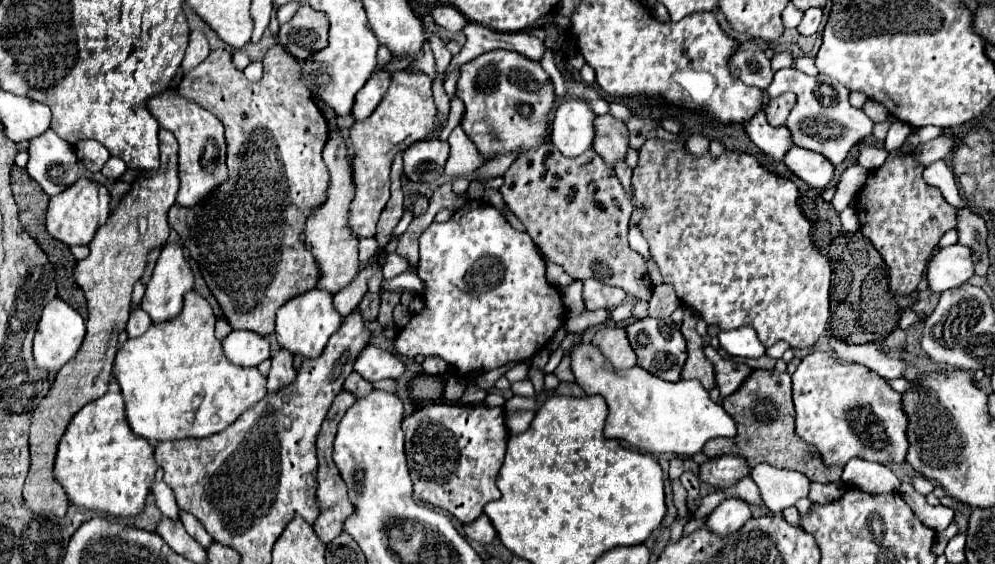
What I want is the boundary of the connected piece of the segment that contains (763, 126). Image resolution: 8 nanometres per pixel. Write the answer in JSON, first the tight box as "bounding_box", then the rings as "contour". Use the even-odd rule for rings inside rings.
{"bounding_box":[747,112,795,160],"contour":[[[757,112],[751,118],[751,122],[747,124],[747,134],[757,148],[761,148],[767,156],[775,160],[783,160],[785,152],[789,152],[791,146],[795,146],[791,140],[791,132],[787,132],[787,126],[773,128],[763,112]]]}

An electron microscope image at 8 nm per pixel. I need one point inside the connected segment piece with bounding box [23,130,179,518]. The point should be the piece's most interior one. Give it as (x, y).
(119, 251)

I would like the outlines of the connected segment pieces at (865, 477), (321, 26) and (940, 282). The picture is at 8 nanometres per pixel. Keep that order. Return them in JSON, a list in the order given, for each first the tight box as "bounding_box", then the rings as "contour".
[{"bounding_box":[841,458,899,494],"contour":[[[851,458],[845,468],[841,480],[847,486],[859,488],[867,494],[887,494],[887,492],[899,492],[899,478],[889,466],[867,462],[861,458]]]},{"bounding_box":[279,4,327,62],"contour":[[[301,4],[299,12],[295,12],[295,16],[281,26],[279,42],[301,62],[309,54],[327,46],[327,32],[327,14],[313,10],[309,4]]]},{"bounding_box":[927,244,973,292],"contour":[[[953,244],[937,250],[937,254],[929,260],[927,280],[933,292],[945,292],[949,288],[957,288],[973,276],[971,250]]]}]

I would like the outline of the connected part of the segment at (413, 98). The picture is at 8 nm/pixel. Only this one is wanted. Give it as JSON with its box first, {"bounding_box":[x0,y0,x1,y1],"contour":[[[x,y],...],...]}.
{"bounding_box":[347,72,435,236],"contour":[[[395,72],[389,90],[385,92],[373,114],[361,122],[355,122],[349,130],[353,146],[351,174],[355,184],[355,198],[349,206],[347,228],[353,236],[375,236],[375,224],[381,210],[389,200],[389,168],[397,152],[403,152],[411,142],[421,140],[431,128],[435,128],[435,102],[431,94],[433,80],[423,72]]]}

